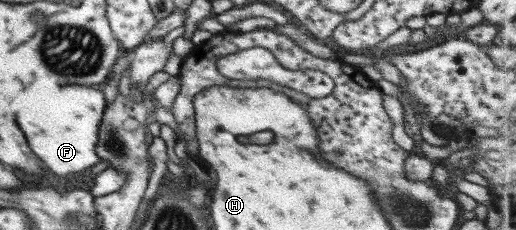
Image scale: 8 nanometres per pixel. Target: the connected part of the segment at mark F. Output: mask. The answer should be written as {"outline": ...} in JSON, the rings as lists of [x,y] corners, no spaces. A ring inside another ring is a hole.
{"outline":[[[25,86],[23,92],[27,94],[25,98],[29,98],[31,112],[19,118],[17,124],[21,124],[29,148],[35,152],[35,156],[39,156],[45,162],[45,166],[53,174],[75,176],[99,162],[93,150],[97,142],[99,122],[105,110],[105,100],[99,90],[93,90],[93,87],[85,88],[85,86],[59,86],[53,92],[33,94],[29,92],[29,86]]]}

